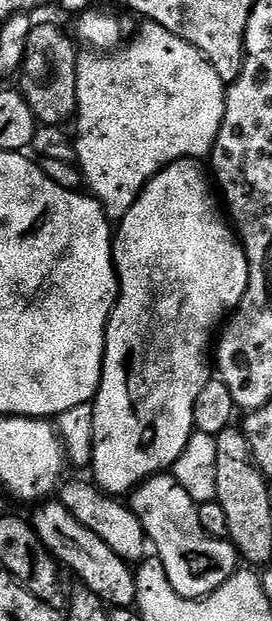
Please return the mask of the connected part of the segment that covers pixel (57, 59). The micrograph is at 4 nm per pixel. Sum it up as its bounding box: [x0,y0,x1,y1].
[18,23,78,127]

